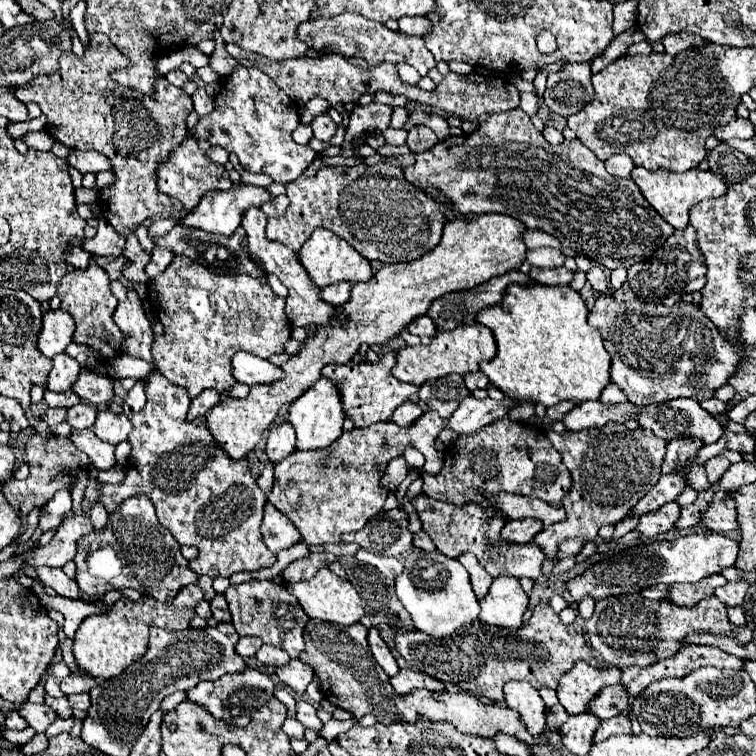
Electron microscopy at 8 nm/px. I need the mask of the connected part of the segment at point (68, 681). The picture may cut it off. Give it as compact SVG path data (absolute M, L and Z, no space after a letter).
M70 675L60 683L60 691L64 695L76 695L76 693L88 693L96 685L94 679L90 677L80 677L80 675Z

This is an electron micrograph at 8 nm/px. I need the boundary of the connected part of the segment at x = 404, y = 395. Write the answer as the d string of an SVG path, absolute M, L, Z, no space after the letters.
M388 351L382 355L382 359L378 363L348 361L344 365L328 363L322 367L320 375L326 379L332 379L340 387L340 399L344 403L344 415L352 419L354 427L368 427L368 425L374 425L378 421L390 421L394 409L398 405L402 405L404 401L408 401L408 397L412 393L418 393L416 385L408 385L408 383L394 379L394 375L390 373L394 363L396 363L396 355L392 351Z

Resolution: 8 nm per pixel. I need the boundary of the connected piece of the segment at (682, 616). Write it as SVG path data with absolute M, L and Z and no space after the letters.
M638 593L616 595L596 601L594 615L586 621L586 633L592 649L596 649L604 663L614 667L648 667L660 659L676 655L684 637L690 631L712 631L712 633L734 633L742 643L752 641L752 631L736 627L728 621L726 605L720 603L714 595L700 601L696 607L676 607L670 601L648 601Z

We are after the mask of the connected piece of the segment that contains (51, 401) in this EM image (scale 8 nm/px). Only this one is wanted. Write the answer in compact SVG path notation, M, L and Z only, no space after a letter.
M46 391L44 393L44 401L50 405L50 407L64 407L64 409L70 409L74 407L76 403L80 403L80 397L72 391L66 391L66 393L52 393L52 391Z

